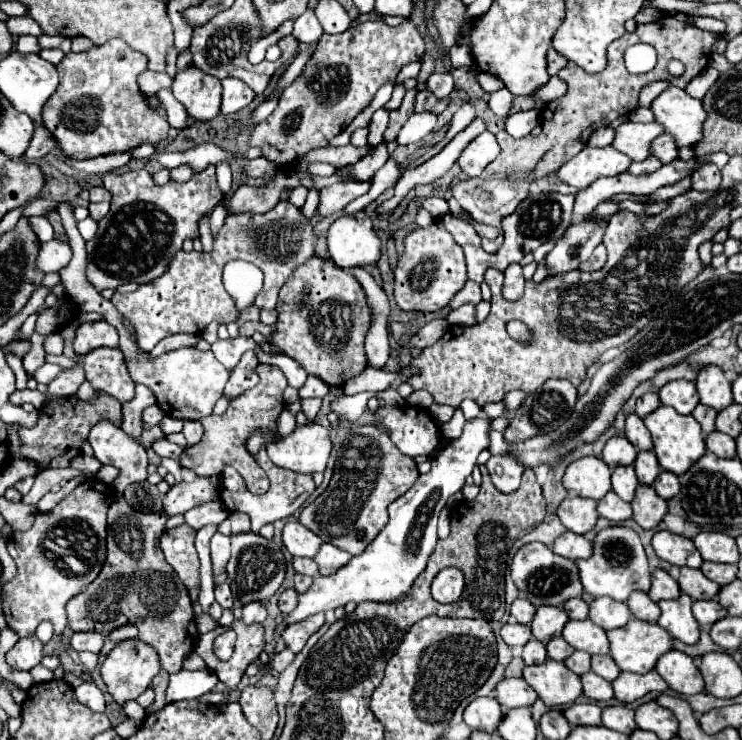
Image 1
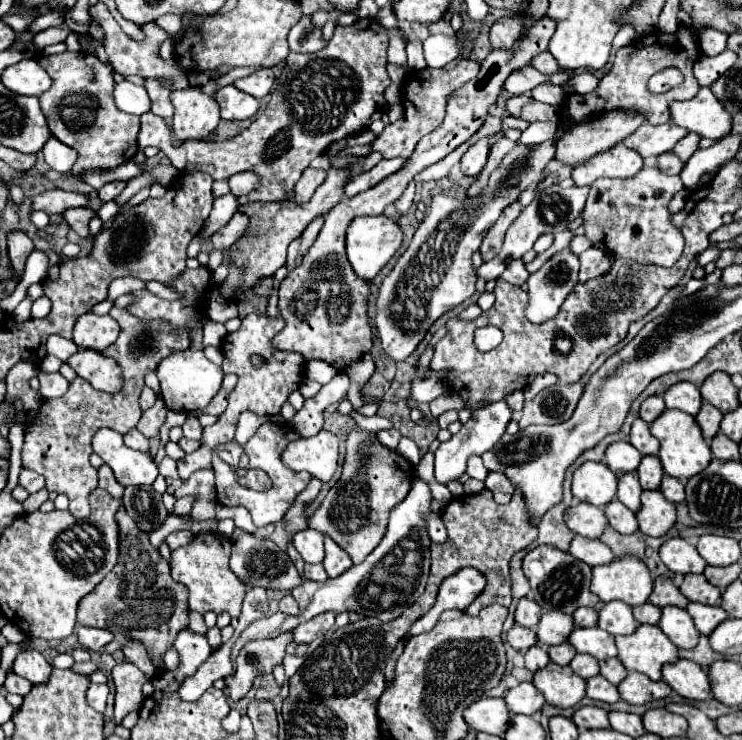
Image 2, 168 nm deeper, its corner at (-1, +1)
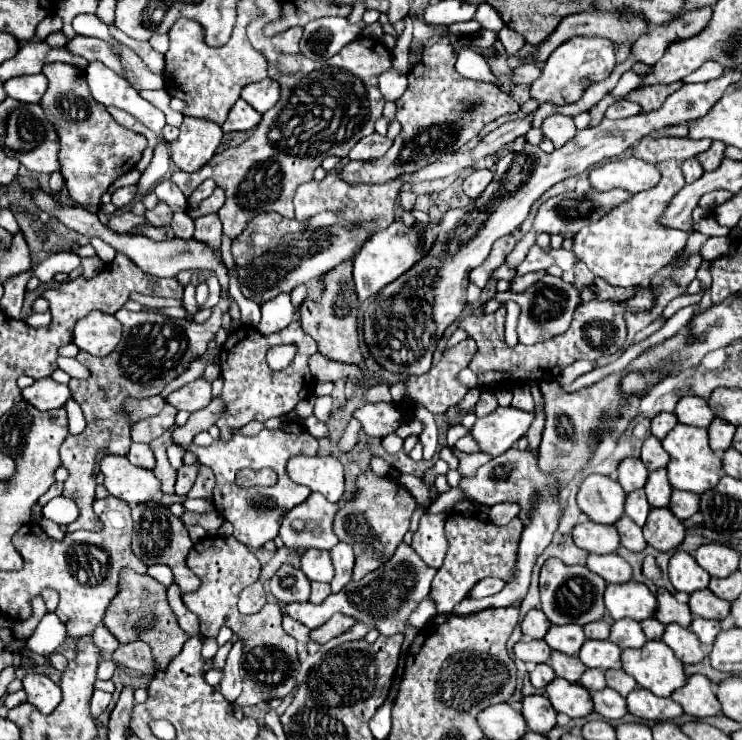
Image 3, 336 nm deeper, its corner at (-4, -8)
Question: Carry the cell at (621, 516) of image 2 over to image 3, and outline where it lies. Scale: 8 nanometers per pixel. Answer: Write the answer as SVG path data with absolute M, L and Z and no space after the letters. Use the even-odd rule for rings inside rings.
M623 516L619 522L615 522L615 528L617 528L619 536L621 536L621 544L623 544L627 550L631 550L631 552L641 552L641 550L645 550L647 542L645 542L645 538L643 538L641 528L639 528L635 522L631 522L627 516Z

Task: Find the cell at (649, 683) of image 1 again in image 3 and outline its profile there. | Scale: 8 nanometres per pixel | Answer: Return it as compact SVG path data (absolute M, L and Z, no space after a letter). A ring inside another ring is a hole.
M635 688L627 696L627 706L633 716L655 722L673 720L683 714L683 708L677 702L673 702L671 698L659 698L645 688Z

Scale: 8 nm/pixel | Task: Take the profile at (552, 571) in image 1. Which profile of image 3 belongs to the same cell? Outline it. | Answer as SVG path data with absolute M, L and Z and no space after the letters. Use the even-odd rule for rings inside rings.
M555 558L547 560L541 568L539 578L541 588L541 610L553 624L579 624L585 626L589 622L601 620L605 614L603 604L603 592L607 588L607 582L599 578L599 574L587 570L587 566L567 566ZM571 580L573 580L573 592L571 592Z

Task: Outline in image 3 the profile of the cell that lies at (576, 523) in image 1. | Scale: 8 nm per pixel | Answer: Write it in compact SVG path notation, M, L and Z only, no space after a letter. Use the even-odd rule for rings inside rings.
M587 520L573 528L573 542L591 554L611 554L619 548L619 534L615 526L603 526Z

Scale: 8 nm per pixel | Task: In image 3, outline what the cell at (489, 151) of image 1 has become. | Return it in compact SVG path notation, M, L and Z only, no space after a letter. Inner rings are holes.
M487 168L473 170L473 172L463 180L463 192L467 194L467 198L477 200L477 198L485 192L485 188L489 186L491 180L493 180L493 174L491 174Z

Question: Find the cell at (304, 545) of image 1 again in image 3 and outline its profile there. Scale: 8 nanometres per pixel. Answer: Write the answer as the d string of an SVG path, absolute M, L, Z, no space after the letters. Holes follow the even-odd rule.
M307 550L301 558L301 570L311 582L331 582L335 574L327 550Z

